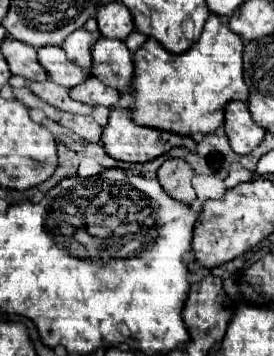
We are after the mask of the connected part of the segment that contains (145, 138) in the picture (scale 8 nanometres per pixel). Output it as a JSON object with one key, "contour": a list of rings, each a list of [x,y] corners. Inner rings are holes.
{"contour":[[[112,109],[110,117],[108,117],[108,125],[102,129],[102,143],[104,149],[110,157],[120,159],[120,161],[150,161],[158,155],[164,155],[166,151],[170,151],[170,147],[174,145],[184,145],[188,149],[194,149],[196,143],[190,135],[174,135],[168,131],[160,131],[154,127],[144,127],[144,125],[136,125],[132,121],[132,111],[130,109]]]}

